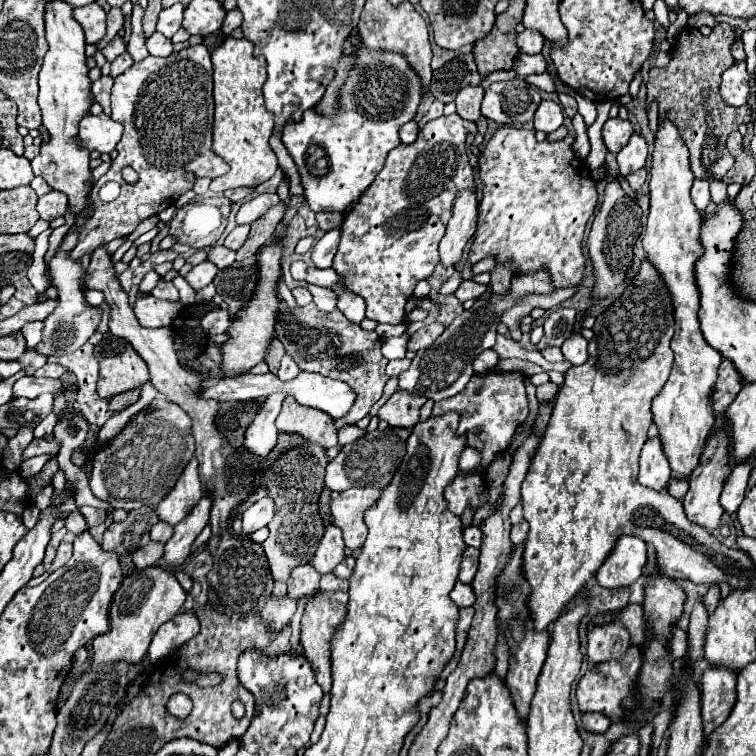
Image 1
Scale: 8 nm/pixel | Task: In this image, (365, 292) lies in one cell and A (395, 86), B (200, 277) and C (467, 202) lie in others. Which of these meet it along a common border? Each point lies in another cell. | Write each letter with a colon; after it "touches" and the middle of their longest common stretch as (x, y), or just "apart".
A: touches (378, 172)
B: apart
C: touches (449, 219)

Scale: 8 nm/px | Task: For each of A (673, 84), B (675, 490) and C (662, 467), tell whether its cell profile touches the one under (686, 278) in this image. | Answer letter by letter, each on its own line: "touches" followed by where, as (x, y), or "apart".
A: touches (683, 142)
B: touches (679, 478)
C: touches (665, 455)

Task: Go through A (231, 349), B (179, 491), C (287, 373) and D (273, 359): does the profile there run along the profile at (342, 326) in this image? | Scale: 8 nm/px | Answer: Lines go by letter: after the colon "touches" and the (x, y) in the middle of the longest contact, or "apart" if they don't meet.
A: touches (275, 318)
B: apart
C: touches (294, 360)
D: touches (281, 344)

